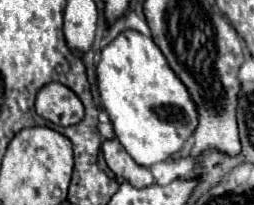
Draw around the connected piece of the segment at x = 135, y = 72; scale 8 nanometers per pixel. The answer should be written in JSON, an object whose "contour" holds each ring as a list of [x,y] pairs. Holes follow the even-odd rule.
{"contour":[[[123,30],[101,48],[95,74],[101,104],[111,118],[115,136],[137,164],[151,166],[165,162],[183,148],[185,138],[189,138],[197,126],[197,110],[187,88],[175,78],[175,72],[167,66],[167,60],[149,36],[137,30]],[[169,108],[177,108],[181,118],[171,118]]]}

